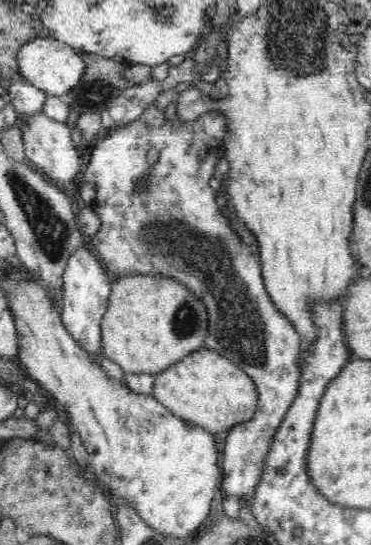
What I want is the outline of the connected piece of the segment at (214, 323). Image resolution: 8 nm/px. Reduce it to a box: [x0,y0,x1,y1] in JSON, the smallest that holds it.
[80,100,304,505]

